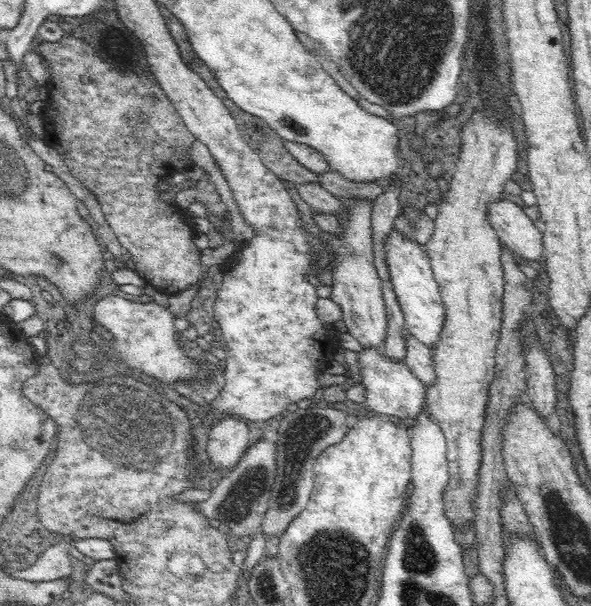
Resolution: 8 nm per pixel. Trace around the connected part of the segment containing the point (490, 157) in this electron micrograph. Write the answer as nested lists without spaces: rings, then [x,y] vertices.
[[[477,116],[473,122],[469,122],[465,127],[465,136],[463,136],[463,140],[465,140],[465,146],[463,146],[463,154],[461,154],[461,158],[459,158],[459,162],[457,162],[457,170],[459,170],[459,172],[455,174],[455,180],[451,182],[451,190],[449,190],[451,194],[447,194],[447,198],[445,198],[445,202],[443,202],[443,206],[441,206],[441,214],[437,214],[436,216],[437,220],[435,220],[435,224],[437,224],[437,230],[435,230],[433,238],[431,238],[431,242],[425,244],[427,254],[429,255],[429,262],[431,263],[431,267],[433,267],[433,274],[439,285],[441,298],[443,299],[443,302],[445,302],[446,310],[445,326],[443,326],[439,340],[433,345],[436,381],[427,389],[426,402],[429,402],[429,406],[431,406],[431,414],[429,414],[431,415],[431,418],[432,416],[435,416],[435,418],[441,422],[440,428],[444,431],[448,445],[447,462],[448,470],[451,471],[451,476],[449,476],[450,486],[443,496],[444,514],[447,515],[447,518],[453,520],[455,524],[461,524],[461,526],[465,526],[465,522],[471,520],[471,518],[475,516],[475,514],[473,514],[475,508],[473,508],[473,500],[471,500],[471,498],[473,498],[473,492],[477,492],[478,489],[478,474],[483,453],[481,438],[485,425],[485,410],[487,410],[487,404],[489,404],[490,384],[493,382],[493,378],[495,378],[495,372],[497,372],[497,367],[495,367],[497,366],[495,356],[497,356],[497,348],[499,348],[499,342],[501,342],[501,336],[503,336],[501,330],[503,330],[503,294],[505,294],[505,277],[503,277],[503,274],[505,274],[505,271],[503,271],[503,263],[501,263],[501,242],[500,238],[497,238],[498,234],[496,233],[496,230],[491,227],[489,217],[485,210],[491,202],[502,198],[501,194],[504,192],[503,184],[510,180],[514,172],[517,172],[517,164],[519,164],[519,158],[517,157],[517,142],[515,142],[515,138],[511,136],[509,126],[507,126],[505,120],[499,120],[499,122],[497,122],[495,118],[485,120],[485,118]]]

